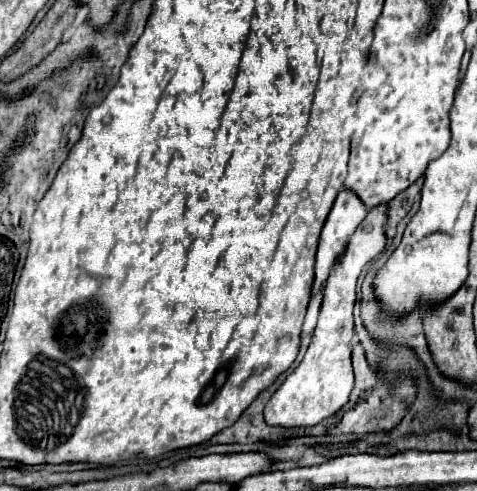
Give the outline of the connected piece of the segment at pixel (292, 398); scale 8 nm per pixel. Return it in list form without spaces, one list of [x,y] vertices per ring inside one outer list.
[[[378,205],[368,209],[368,215],[364,217],[364,221],[358,225],[356,233],[352,233],[344,253],[336,259],[336,265],[324,285],[324,301],[320,307],[320,317],[318,317],[318,325],[314,329],[310,347],[304,355],[304,359],[300,361],[300,365],[284,379],[284,383],[276,389],[276,393],[270,397],[270,401],[266,403],[264,409],[264,417],[268,421],[268,425],[280,425],[280,427],[306,427],[306,425],[316,425],[322,419],[332,417],[336,411],[342,409],[342,405],[348,401],[352,389],[354,389],[354,369],[352,369],[352,337],[354,337],[354,305],[356,305],[356,281],[364,269],[364,265],[368,265],[372,259],[376,259],[384,247],[386,247],[386,229],[388,223],[388,205]]]

